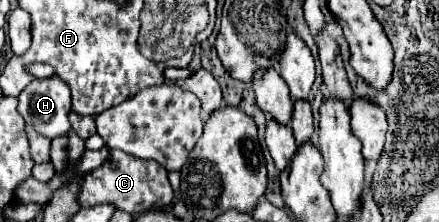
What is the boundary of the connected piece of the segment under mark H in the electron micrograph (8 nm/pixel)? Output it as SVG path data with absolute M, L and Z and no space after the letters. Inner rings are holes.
M60 77L36 79L34 83L30 83L18 97L18 111L24 117L26 125L34 127L34 131L38 131L40 135L44 135L48 139L64 137L72 129L72 125L68 121L68 115L70 115L70 89Z

